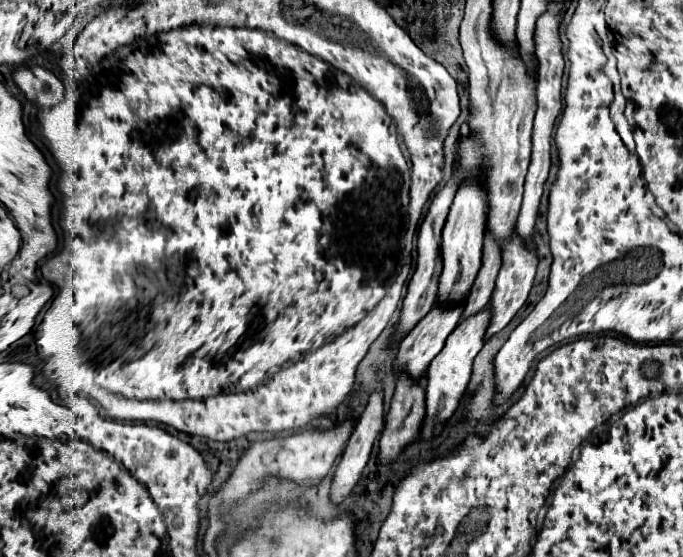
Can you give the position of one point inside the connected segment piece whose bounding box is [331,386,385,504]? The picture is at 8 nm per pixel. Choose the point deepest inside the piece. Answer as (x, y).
(370, 424)

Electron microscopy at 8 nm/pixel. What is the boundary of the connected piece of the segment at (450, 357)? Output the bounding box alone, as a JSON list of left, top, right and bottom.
[423,306,491,438]

